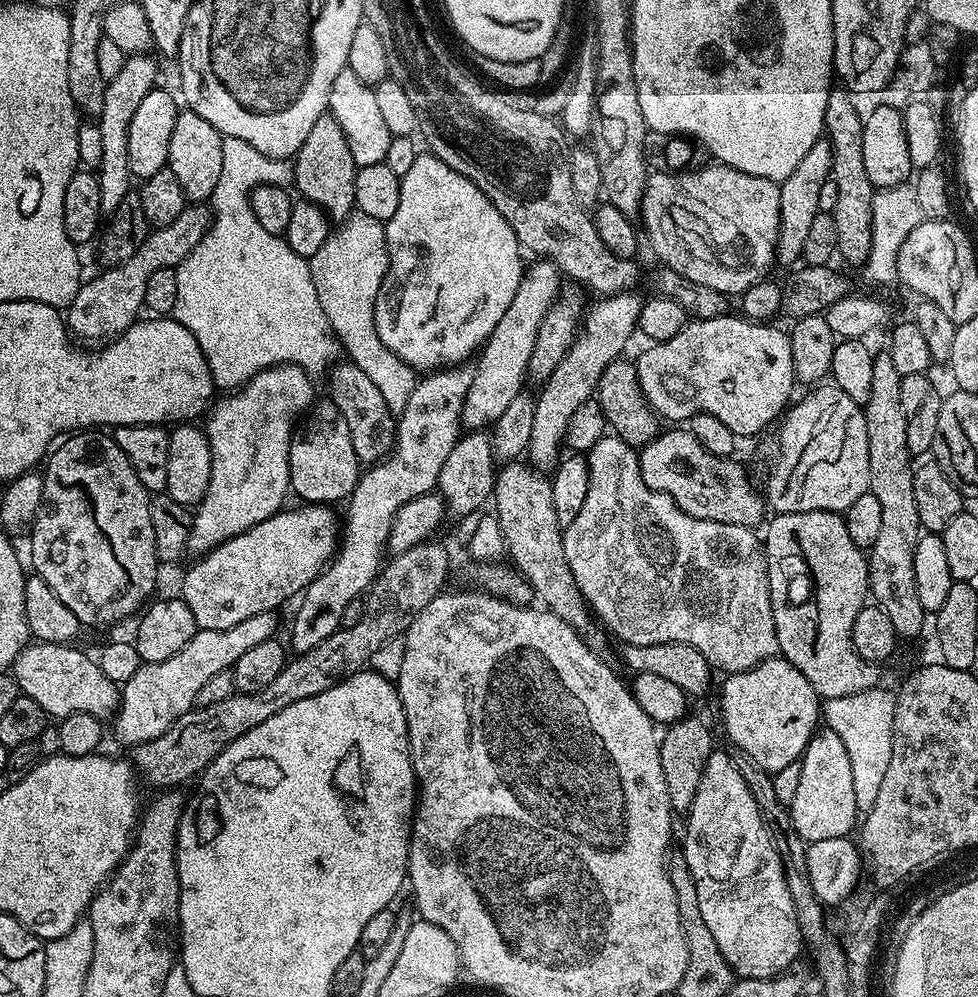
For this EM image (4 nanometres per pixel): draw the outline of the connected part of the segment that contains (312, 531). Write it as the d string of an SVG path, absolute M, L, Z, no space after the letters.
M305 503L304 508L285 507L279 512L275 512L270 518L266 518L266 522L258 522L258 526L250 526L250 530L246 530L242 534L238 534L234 538L230 538L226 542L222 542L214 550L210 550L205 556L199 557L188 568L188 573L184 576L184 581L180 584L179 595L186 602L186 606L190 606L190 614L194 614L194 622L199 630L230 630L230 626L238 626L238 622L243 622L246 618L251 618L254 614L262 614L263 612L276 612L287 602L288 599L299 597L304 589L310 586L310 582L314 582L314 578L318 578L318 574L323 572L329 564L332 563L332 557L338 551L338 541L342 536L342 524L332 513L331 507L323 504Z

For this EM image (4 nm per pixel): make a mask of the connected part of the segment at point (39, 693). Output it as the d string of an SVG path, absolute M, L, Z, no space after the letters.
M39 642L29 643L27 648L23 648L16 659L16 663L11 665L10 672L15 676L17 685L21 690L21 693L30 698L34 698L34 702L38 702L38 706L42 706L42 710L48 713L52 718L63 718L70 714L94 714L98 719L107 721L109 718L115 717L116 709L120 706L120 688L110 678L106 678L106 674L102 674L99 663L95 659L92 660L84 652L79 652L76 646L72 644L42 644Z

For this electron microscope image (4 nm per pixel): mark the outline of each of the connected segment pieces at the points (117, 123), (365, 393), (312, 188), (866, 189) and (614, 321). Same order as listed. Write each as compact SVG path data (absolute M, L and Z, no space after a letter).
M132 54L125 59L122 70L114 74L114 78L106 83L106 98L102 98L102 114L98 117L98 125L102 132L102 160L95 169L98 178L98 194L102 197L101 213L111 214L118 210L118 202L133 191L134 177L130 170L130 154L126 150L126 138L130 134L130 122L134 118L142 98L157 87L156 64L148 54Z
M340 362L327 373L330 402L338 406L342 418L346 418L346 427L354 442L354 454L358 454L361 465L371 466L387 457L396 444L396 421L392 407L382 398L378 386L366 374L350 362Z
M330 114L318 118L310 129L306 142L296 151L294 157L296 169L295 191L311 204L317 204L328 215L329 221L343 222L352 215L356 208L354 198L354 178L358 165L354 162L354 154L350 154L350 142L346 142L346 134L342 134L342 126Z
M843 86L833 87L826 98L826 118L824 130L826 138L832 143L832 174L830 179L838 186L838 199L831 212L834 227L838 230L839 259L848 264L863 266L870 254L870 234L872 233L872 194L870 177L866 174L866 165L862 159L862 130L864 116L856 109L853 93Z
M629 290L618 295L601 297L589 311L585 311L570 350L545 380L540 396L537 395L535 399L533 429L530 430L530 442L526 453L533 467L548 470L557 463L570 418L574 416L578 407L595 397L598 382L606 366L619 359L628 340L632 334L635 335L644 301L643 297L637 294L637 291Z

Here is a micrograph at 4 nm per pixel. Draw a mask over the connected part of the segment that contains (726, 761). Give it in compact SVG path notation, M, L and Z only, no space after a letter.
M714 750L706 762L702 782L698 782L698 794L686 814L688 825L684 828L682 851L686 866L698 886L698 907L702 909L702 919L710 929L722 958L740 978L770 980L773 976L787 972L802 952L800 923L794 910L794 898L790 898L790 886L786 884L786 874L780 861L778 850L750 794L750 786L742 778L735 759L720 750Z

